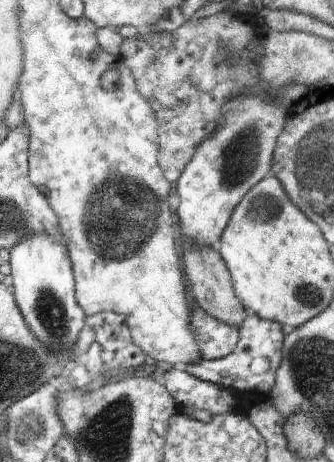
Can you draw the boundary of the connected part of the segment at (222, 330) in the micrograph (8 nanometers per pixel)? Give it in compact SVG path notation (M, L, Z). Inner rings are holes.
M197 304L191 313L191 329L195 331L201 358L205 360L230 356L237 348L241 336L237 327L217 321Z

